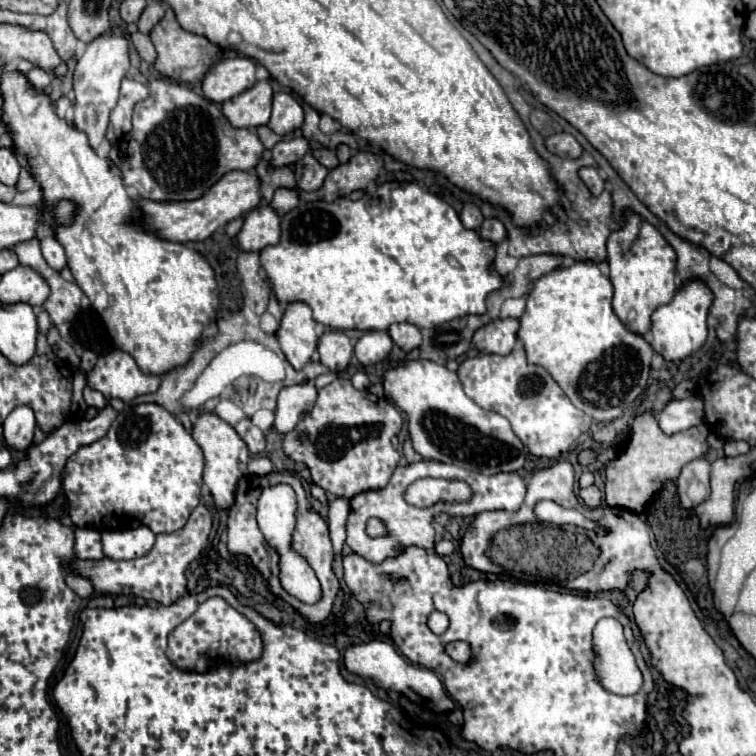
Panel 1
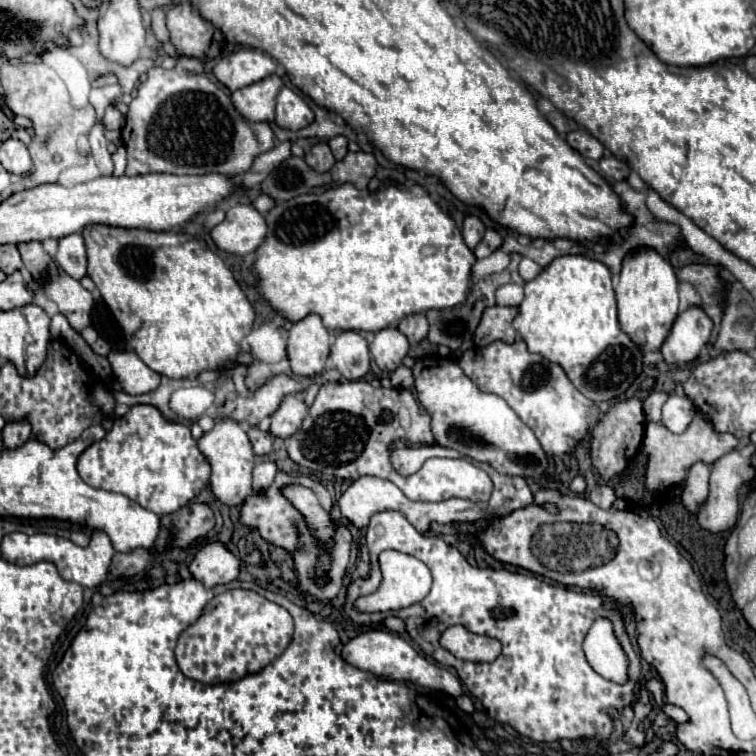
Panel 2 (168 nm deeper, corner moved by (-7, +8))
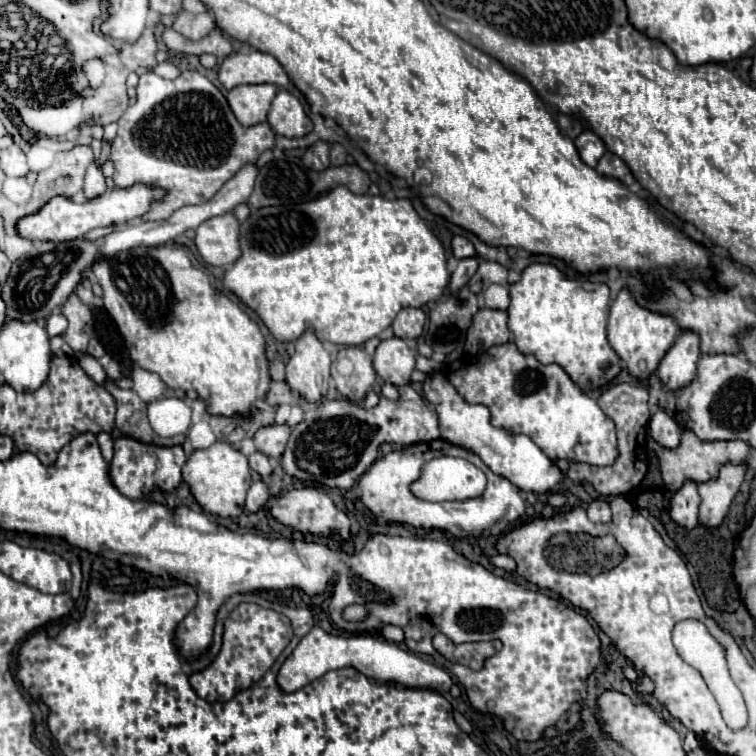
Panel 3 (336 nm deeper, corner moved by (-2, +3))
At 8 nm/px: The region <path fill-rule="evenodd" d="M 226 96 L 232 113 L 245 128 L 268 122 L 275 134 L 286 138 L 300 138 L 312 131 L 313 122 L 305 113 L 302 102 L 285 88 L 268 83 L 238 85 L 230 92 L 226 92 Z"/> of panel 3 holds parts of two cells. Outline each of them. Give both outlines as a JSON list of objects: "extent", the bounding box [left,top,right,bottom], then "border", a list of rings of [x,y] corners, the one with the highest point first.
[{"extent":[226,84,277,128],"border":[[[246,84],[238,85],[226,92],[228,106],[245,128],[267,122],[268,110],[276,92],[277,85]]]},{"extent":[267,88,313,138],"border":[[[279,88],[267,114],[267,122],[275,134],[300,138],[312,131],[313,122],[305,113],[302,102],[285,88]]]}]

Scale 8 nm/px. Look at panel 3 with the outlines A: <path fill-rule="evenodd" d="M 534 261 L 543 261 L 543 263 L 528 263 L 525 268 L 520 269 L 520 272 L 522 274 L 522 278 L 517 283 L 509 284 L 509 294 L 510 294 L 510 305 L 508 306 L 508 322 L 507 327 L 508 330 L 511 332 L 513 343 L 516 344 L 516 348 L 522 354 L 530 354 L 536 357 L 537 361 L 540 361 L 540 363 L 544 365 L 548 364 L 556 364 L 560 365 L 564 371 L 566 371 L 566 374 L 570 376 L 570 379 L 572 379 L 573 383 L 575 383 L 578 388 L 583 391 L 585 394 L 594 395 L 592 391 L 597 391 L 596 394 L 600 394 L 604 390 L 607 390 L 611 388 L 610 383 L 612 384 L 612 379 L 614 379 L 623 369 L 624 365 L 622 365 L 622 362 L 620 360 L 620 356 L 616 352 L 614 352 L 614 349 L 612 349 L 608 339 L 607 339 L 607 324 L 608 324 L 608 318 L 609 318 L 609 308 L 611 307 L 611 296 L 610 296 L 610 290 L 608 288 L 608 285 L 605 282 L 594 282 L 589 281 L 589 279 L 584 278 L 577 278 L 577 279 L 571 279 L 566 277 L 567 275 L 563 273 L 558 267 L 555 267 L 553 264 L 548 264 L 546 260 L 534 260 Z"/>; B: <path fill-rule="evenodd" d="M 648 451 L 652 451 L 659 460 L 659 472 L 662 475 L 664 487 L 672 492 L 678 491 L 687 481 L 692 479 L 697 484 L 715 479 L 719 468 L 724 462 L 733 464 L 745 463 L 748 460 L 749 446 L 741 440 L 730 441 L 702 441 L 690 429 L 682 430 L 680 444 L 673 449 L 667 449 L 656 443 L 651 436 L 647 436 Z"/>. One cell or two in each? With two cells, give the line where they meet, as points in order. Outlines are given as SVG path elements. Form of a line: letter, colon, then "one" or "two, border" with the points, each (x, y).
A: one
B: one

